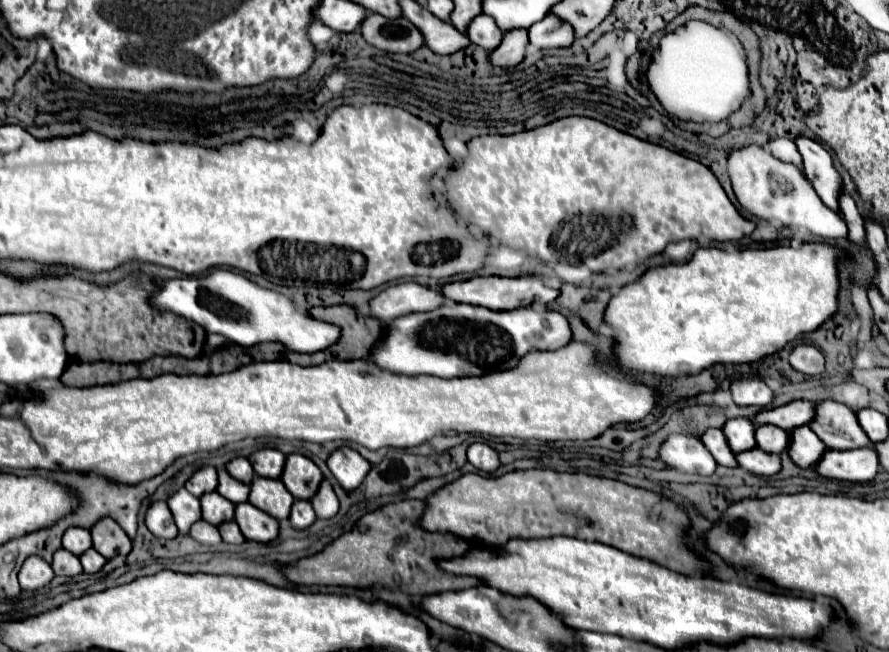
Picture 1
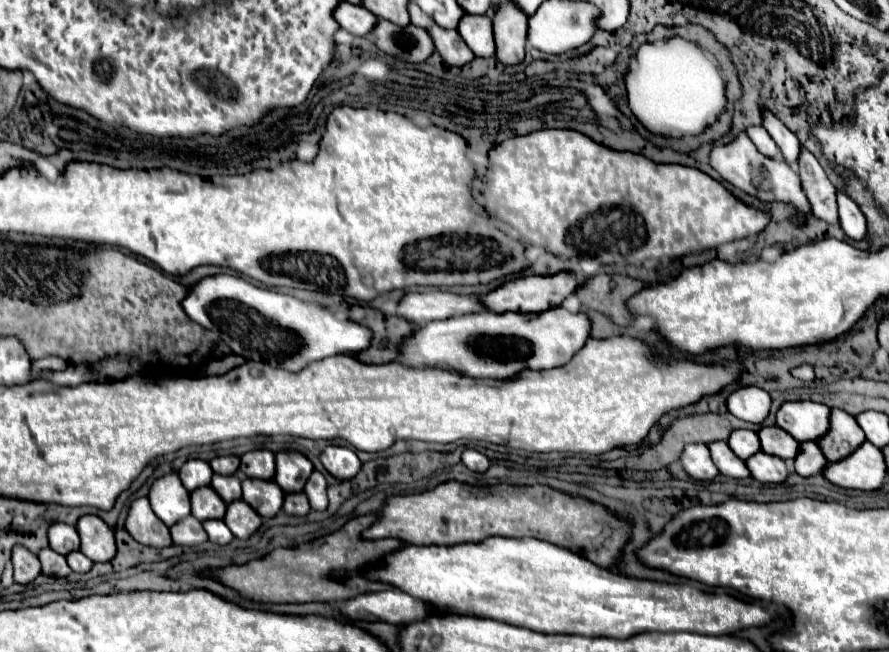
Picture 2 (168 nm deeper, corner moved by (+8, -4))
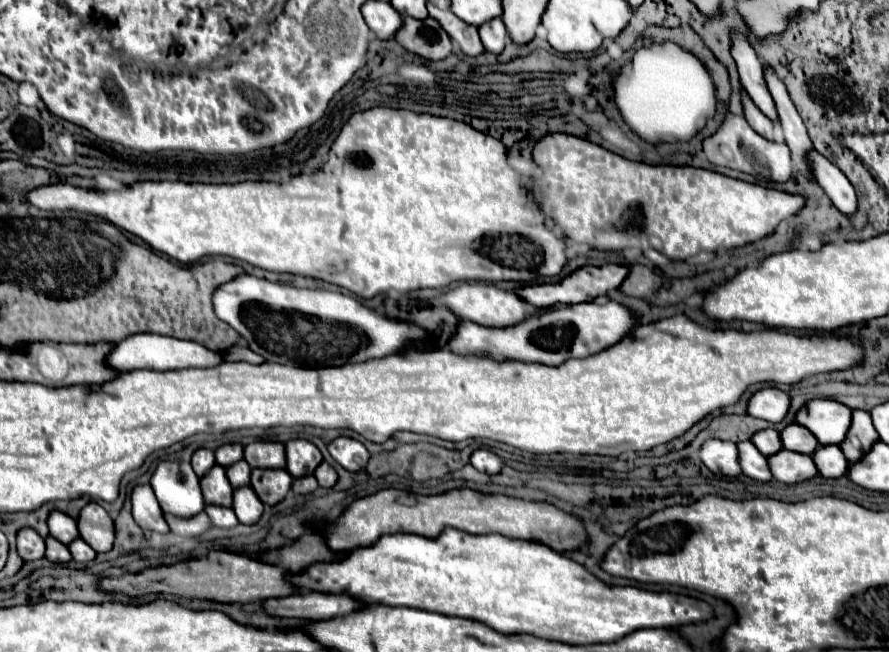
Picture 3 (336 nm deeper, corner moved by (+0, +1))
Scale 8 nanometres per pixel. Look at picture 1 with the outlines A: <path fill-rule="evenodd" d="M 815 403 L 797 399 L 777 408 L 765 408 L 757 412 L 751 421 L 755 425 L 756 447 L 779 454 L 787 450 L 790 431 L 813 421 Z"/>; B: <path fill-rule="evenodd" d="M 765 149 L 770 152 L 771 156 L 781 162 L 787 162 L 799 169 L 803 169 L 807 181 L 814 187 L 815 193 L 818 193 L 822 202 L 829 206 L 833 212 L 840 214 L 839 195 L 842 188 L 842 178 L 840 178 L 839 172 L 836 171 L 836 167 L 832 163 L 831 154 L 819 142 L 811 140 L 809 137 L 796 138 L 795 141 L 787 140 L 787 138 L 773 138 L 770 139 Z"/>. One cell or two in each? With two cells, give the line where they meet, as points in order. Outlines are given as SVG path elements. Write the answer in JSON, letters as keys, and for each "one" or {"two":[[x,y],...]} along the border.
{"A":{"two":[[755,427],[763,423],[773,424],[785,429],[789,433]]},"B":{"two":[[795,141],[794,146],[801,158],[803,168]]}}

